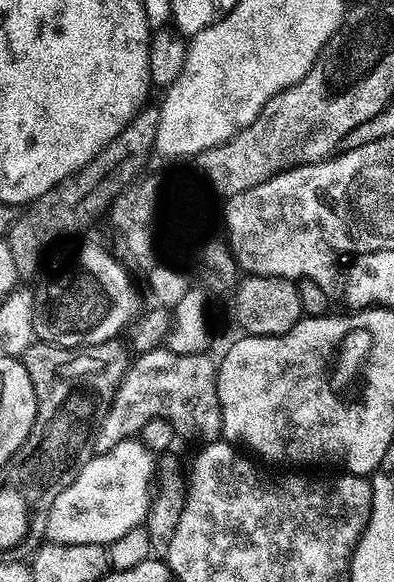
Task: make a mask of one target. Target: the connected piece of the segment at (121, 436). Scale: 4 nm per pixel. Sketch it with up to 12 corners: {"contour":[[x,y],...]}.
{"contour":[[162,346],[130,363],[97,429],[98,453],[166,420],[222,435],[218,365]]}

